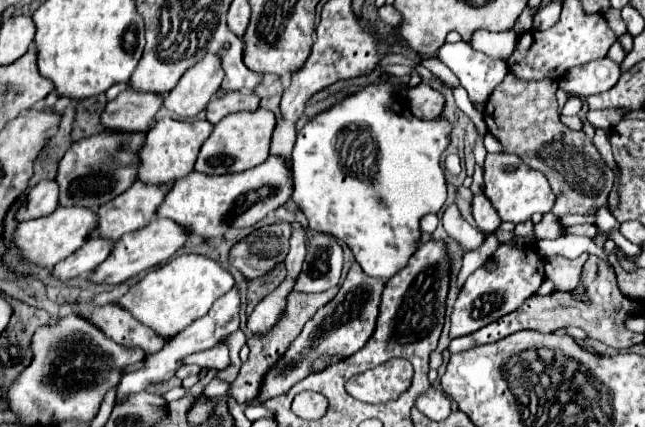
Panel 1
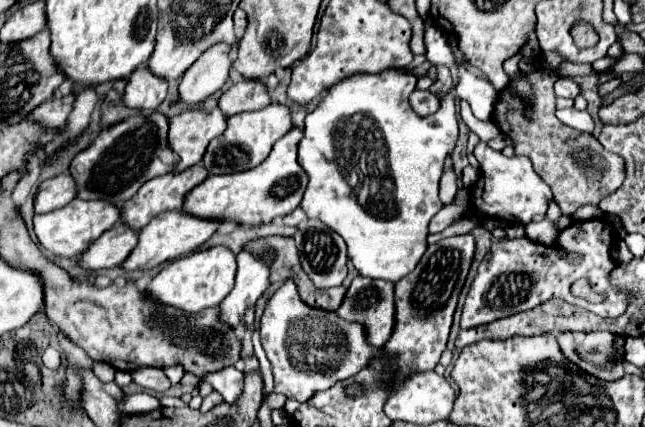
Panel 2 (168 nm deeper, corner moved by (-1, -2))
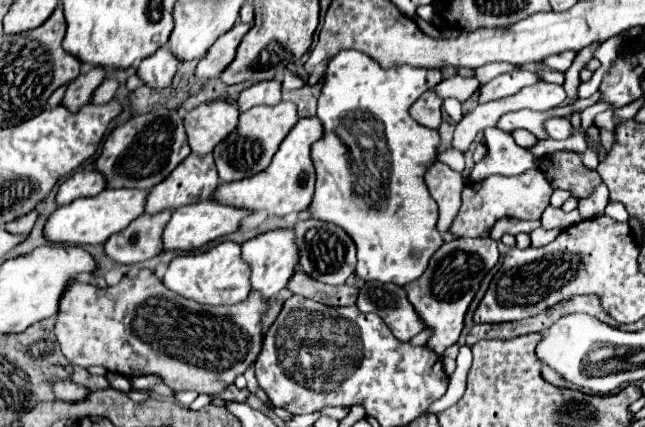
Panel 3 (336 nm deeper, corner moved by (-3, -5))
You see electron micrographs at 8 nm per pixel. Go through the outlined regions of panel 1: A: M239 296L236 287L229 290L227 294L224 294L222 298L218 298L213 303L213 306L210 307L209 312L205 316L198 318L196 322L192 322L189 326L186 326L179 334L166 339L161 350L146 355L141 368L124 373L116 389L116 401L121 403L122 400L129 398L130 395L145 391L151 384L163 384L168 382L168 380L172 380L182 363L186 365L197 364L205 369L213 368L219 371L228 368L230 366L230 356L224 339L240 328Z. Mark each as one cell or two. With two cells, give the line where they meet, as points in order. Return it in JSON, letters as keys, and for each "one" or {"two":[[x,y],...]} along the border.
{"A":{"two":[[223,341],[220,340],[215,345],[187,355],[182,362]]}}

